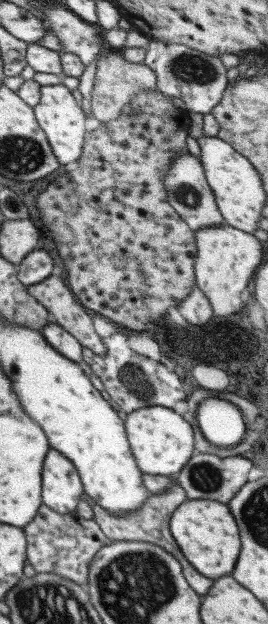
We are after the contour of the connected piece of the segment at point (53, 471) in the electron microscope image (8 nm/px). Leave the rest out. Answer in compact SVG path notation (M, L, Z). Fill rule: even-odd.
M48 449L42 463L42 505L60 514L74 514L83 484L77 470L66 457L54 449Z

